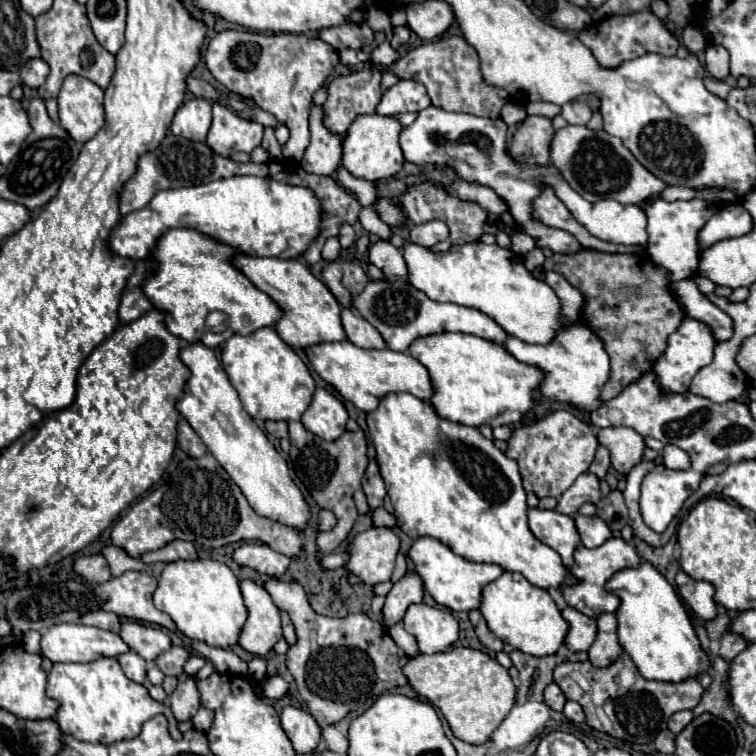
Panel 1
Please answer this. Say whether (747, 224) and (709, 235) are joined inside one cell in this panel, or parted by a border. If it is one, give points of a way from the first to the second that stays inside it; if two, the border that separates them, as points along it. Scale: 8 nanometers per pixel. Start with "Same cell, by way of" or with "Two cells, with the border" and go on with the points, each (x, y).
Same cell, by way of (727, 225)

